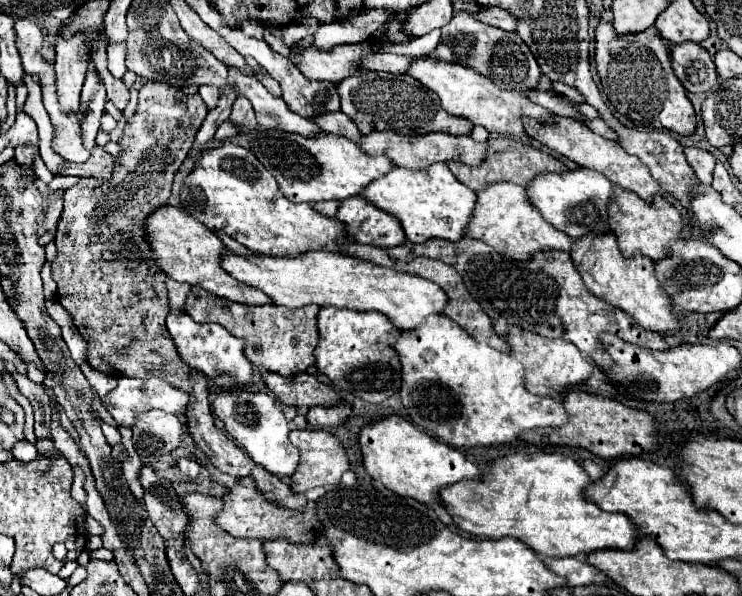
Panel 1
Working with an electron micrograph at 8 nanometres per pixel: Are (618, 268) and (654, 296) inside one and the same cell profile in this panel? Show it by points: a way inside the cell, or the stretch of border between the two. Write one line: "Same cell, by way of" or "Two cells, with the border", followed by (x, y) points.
Same cell, by way of (648, 298)

